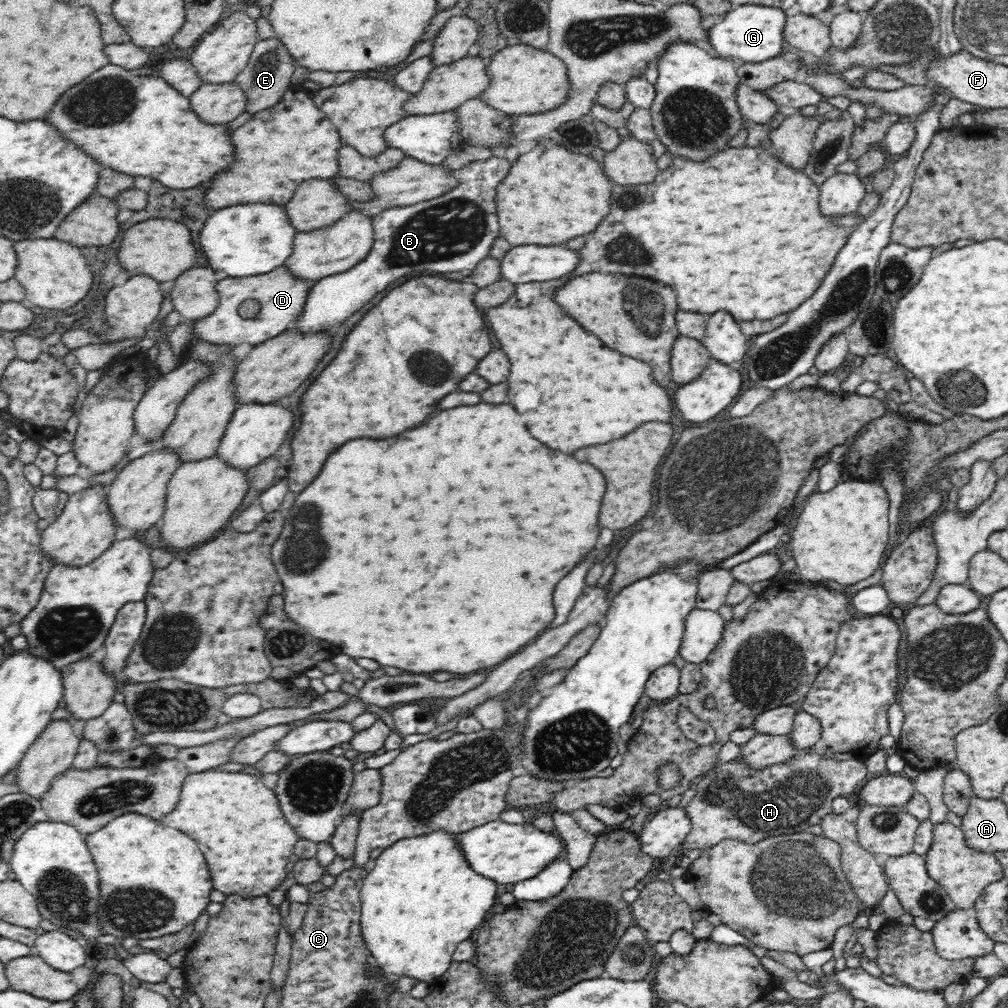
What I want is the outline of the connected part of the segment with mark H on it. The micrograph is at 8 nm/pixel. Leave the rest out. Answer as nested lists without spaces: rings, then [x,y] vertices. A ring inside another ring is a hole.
[[[816,752],[798,754],[788,762],[758,770],[748,767],[744,761],[722,764],[698,783],[695,788],[696,794],[684,808],[692,828],[680,846],[674,866],[680,866],[681,859],[688,857],[689,850],[703,851],[715,847],[721,840],[734,839],[746,844],[756,844],[771,836],[804,832],[810,826],[820,824],[824,816],[833,812],[832,800],[838,796],[843,797],[848,792],[857,791],[856,786],[868,776],[868,772],[866,764],[862,761],[824,759]]]

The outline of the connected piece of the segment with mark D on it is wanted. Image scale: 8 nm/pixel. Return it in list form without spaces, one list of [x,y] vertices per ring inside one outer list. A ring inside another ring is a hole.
[[[284,265],[263,275],[240,278],[221,277],[217,282],[219,294],[217,309],[210,316],[193,323],[194,334],[210,344],[251,344],[255,347],[268,338],[274,338],[289,328],[293,328],[315,282],[316,280],[296,278],[289,267]],[[244,300],[257,300],[261,304],[256,318],[242,318],[238,313],[238,308]]]

